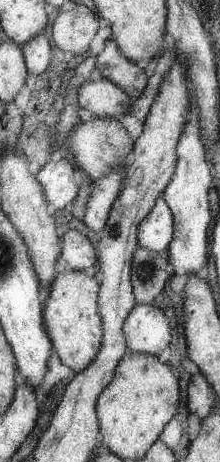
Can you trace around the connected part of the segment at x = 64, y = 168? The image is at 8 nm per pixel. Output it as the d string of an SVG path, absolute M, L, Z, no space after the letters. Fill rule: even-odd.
M66 158L46 163L36 174L42 188L46 188L46 200L50 200L58 210L72 202L80 190L74 174L74 165Z

